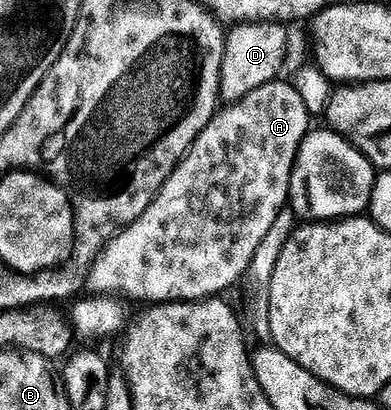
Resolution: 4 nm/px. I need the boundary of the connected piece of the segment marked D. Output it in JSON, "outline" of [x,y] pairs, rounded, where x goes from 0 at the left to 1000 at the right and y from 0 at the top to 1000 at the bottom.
{"outline":[[[670,51],[614,56],[593,68],[581,73],[573,93],[563,185],[563,244],[573,251],[614,246],[639,232],[639,222],[660,222],[660,212],[708,195],[724,180],[716,176],[724,173],[726,146],[737,139],[737,80],[724,59]]]}

